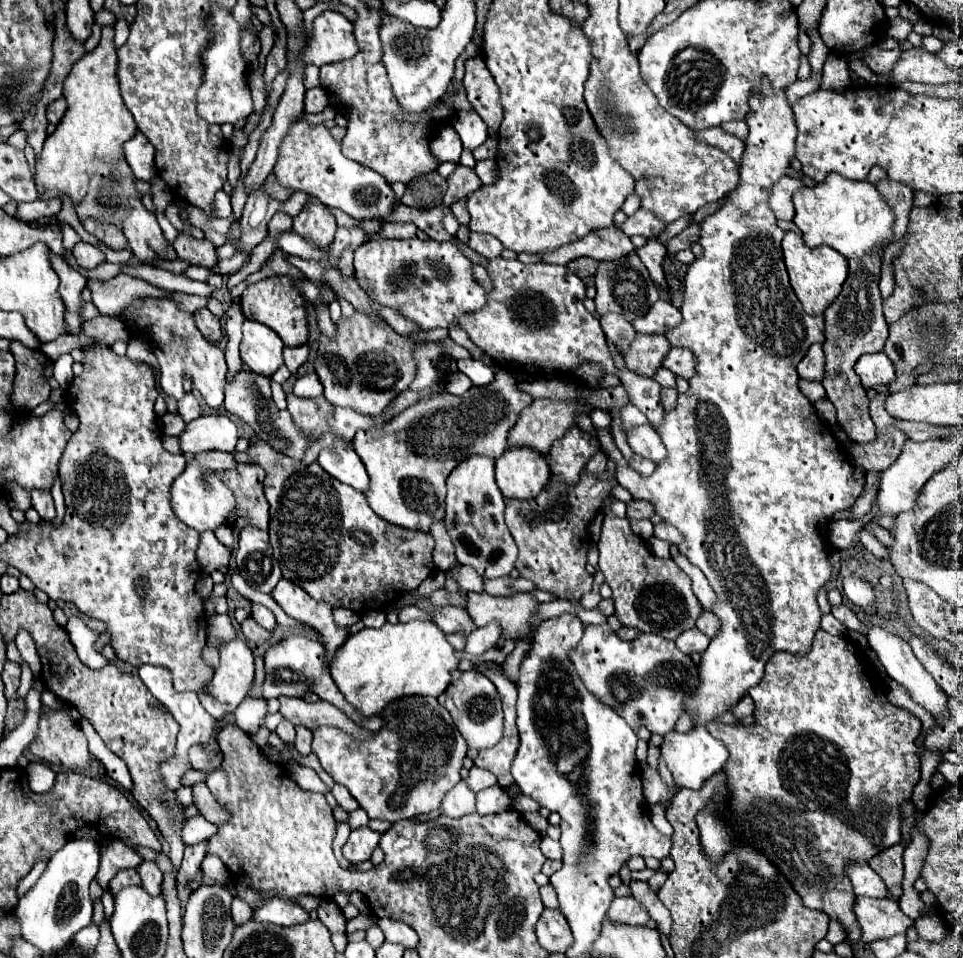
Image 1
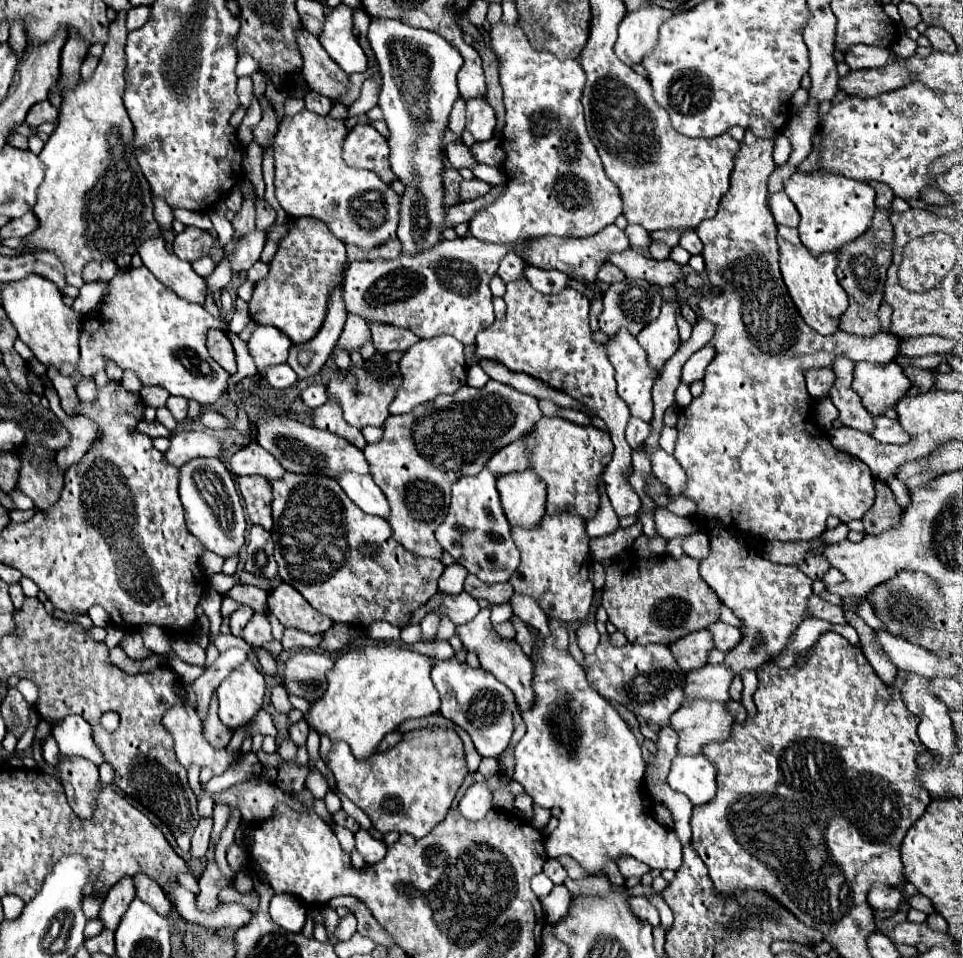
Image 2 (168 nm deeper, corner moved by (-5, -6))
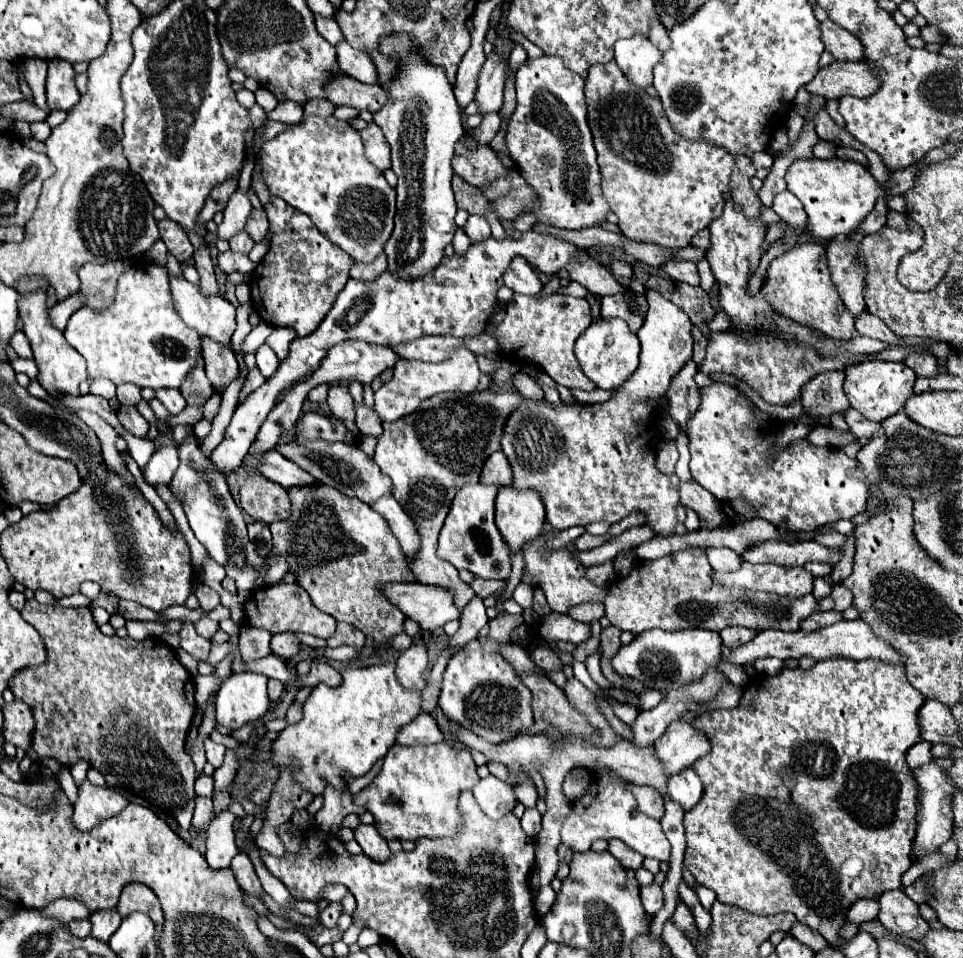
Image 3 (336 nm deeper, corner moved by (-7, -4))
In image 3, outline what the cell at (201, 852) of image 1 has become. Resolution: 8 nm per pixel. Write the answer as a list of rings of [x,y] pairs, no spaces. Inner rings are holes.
[[[195,796],[193,826],[195,826],[195,828],[205,828],[213,816],[215,816],[215,812],[213,812],[211,798],[207,798],[207,796]]]

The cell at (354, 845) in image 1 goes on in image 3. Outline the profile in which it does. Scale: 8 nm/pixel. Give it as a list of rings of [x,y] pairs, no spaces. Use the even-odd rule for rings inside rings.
[[[361,824],[357,830],[355,830],[355,840],[359,842],[359,846],[363,848],[363,852],[375,860],[375,862],[387,862],[391,852],[389,852],[389,846],[387,846],[387,840],[377,832],[375,826],[365,826]]]

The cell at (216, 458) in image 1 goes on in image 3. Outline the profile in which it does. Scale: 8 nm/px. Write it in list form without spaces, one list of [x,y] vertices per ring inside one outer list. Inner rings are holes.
[[[269,450],[265,458],[261,458],[257,470],[269,478],[271,482],[281,484],[283,488],[293,488],[293,486],[313,486],[319,484],[319,480],[315,480],[309,472],[305,472],[303,468],[299,468],[295,462],[287,460],[285,456],[281,456],[277,450]]]

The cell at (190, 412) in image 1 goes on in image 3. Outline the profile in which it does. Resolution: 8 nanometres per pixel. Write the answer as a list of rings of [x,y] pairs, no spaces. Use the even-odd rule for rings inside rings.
[[[159,388],[159,390],[155,392],[155,398],[157,398],[171,414],[179,414],[179,412],[187,406],[187,402],[185,402],[185,398],[181,396],[181,392],[179,392],[179,390],[173,390],[173,388]]]

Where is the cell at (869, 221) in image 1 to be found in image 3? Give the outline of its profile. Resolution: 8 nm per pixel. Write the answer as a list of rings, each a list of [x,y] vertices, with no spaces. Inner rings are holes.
[[[799,158],[789,166],[785,180],[787,190],[793,192],[805,206],[811,236],[819,240],[831,240],[839,234],[851,234],[857,224],[861,224],[861,220],[873,210],[875,200],[886,195],[865,166],[841,158]]]

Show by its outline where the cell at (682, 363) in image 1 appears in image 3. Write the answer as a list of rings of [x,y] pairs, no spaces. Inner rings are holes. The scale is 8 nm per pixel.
[[[713,332],[711,342],[707,346],[707,356],[701,364],[703,374],[731,374],[749,388],[753,388],[767,404],[787,406],[801,398],[801,388],[811,378],[825,370],[843,370],[847,362],[861,362],[865,356],[849,356],[849,358],[823,358],[817,356],[815,350],[795,344],[777,340],[765,334],[751,334],[743,336],[737,332]]]

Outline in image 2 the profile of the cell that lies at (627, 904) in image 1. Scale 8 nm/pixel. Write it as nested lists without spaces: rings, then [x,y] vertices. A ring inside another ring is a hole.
[[[633,896],[633,898],[629,898],[627,902],[629,902],[631,912],[633,912],[637,918],[649,922],[651,926],[659,926],[659,912],[657,912],[657,908],[655,908],[645,896]]]

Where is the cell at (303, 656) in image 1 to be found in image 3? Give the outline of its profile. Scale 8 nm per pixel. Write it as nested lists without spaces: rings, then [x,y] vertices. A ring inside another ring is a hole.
[[[315,660],[311,664],[311,670],[305,678],[301,678],[303,686],[309,686],[309,688],[315,688],[317,684],[327,684],[327,686],[339,686],[341,684],[341,672],[335,670],[331,664],[327,662],[319,662]]]

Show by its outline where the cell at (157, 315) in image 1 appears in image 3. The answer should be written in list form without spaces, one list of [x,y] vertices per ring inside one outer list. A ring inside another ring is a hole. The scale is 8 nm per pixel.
[[[153,262],[147,264],[137,264],[131,266],[119,280],[117,284],[117,296],[111,308],[107,312],[95,314],[89,308],[77,310],[65,328],[65,338],[67,342],[87,360],[88,378],[80,384],[80,393],[89,393],[90,378],[107,378],[113,384],[123,384],[123,382],[133,382],[141,388],[179,388],[183,378],[195,368],[195,358],[201,348],[201,336],[193,332],[177,314],[173,308],[173,298],[171,298],[171,288],[169,288],[169,272],[165,266],[157,266]]]

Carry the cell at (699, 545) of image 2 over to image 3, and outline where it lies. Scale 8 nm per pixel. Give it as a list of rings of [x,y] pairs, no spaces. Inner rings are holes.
[[[707,548],[707,558],[717,572],[735,572],[741,568],[741,556],[731,548]]]

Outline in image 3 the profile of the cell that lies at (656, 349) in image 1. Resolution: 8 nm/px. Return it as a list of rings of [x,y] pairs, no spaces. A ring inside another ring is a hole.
[[[599,316],[579,336],[579,340],[575,344],[575,354],[579,358],[581,370],[585,372],[587,378],[591,378],[597,384],[597,388],[613,390],[613,388],[621,386],[635,372],[635,368],[639,366],[639,340],[629,330],[625,320]]]

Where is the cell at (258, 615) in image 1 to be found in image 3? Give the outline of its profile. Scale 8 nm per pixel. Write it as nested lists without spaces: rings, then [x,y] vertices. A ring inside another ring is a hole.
[[[241,626],[241,634],[239,634],[239,654],[241,654],[241,658],[245,662],[249,662],[249,660],[269,656],[271,654],[269,640],[271,640],[271,634],[265,632],[265,630]]]

